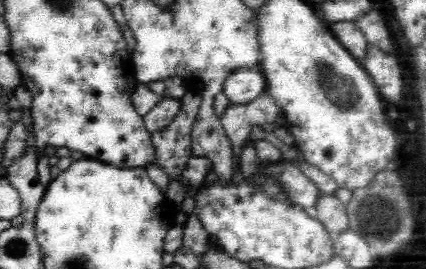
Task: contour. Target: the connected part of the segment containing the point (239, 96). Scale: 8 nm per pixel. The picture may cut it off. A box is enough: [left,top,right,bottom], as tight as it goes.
[222,66,265,104]

